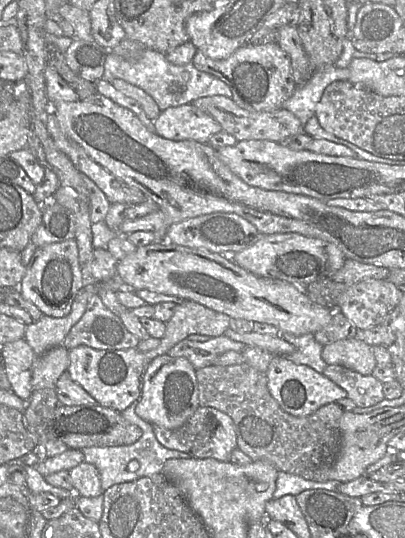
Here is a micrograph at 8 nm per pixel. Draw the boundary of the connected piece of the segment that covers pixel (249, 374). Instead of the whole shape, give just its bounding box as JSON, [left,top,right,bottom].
[196,362,344,481]

